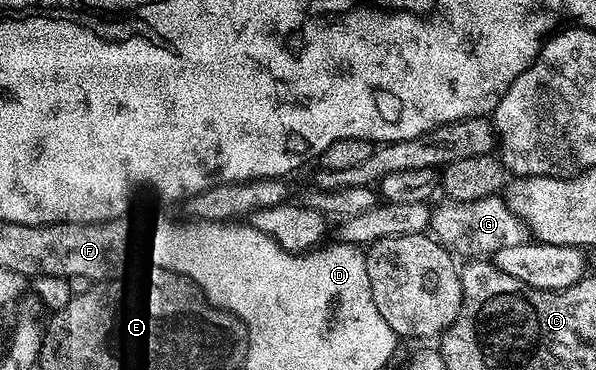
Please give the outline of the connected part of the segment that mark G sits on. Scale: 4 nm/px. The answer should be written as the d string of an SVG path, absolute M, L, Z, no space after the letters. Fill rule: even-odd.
M500 194L478 198L474 202L444 202L440 209L437 207L433 211L430 228L435 239L445 248L457 257L468 256L464 258L488 258L498 250L522 246L530 240L528 225L520 220L514 210L510 210L507 199Z

